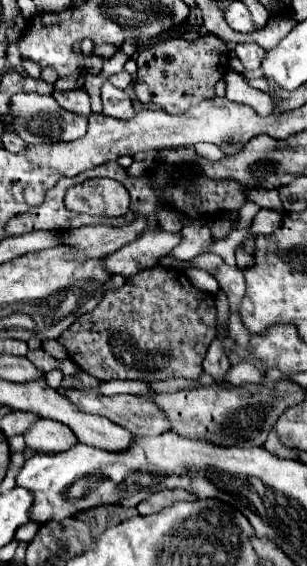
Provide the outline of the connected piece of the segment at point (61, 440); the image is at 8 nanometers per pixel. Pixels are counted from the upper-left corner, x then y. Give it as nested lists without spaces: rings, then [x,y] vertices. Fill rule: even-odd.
[[[39,419],[25,433],[25,443],[37,453],[63,453],[69,451],[77,441],[73,431],[59,421]]]

